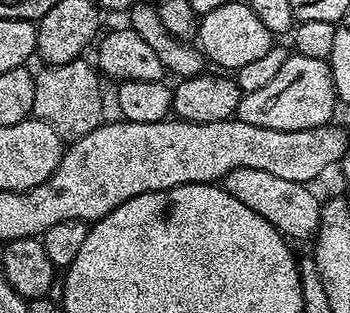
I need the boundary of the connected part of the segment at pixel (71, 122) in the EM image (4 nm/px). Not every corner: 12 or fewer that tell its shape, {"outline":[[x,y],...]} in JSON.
{"outline":[[85,57],[34,74],[32,118],[66,144],[105,115],[102,76]]}

